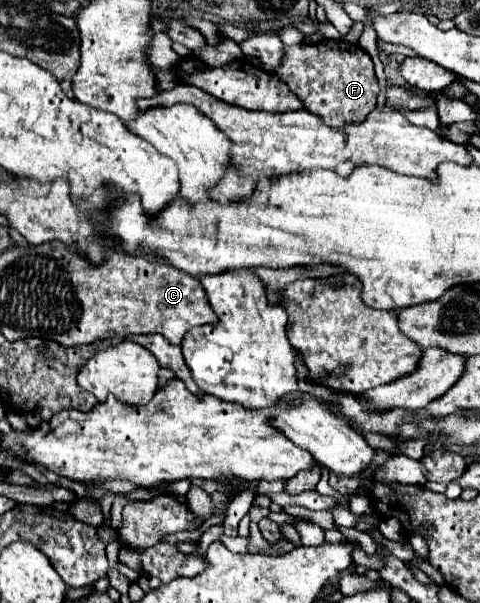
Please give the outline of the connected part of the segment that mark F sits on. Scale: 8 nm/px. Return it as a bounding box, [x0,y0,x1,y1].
[274,41,380,127]

